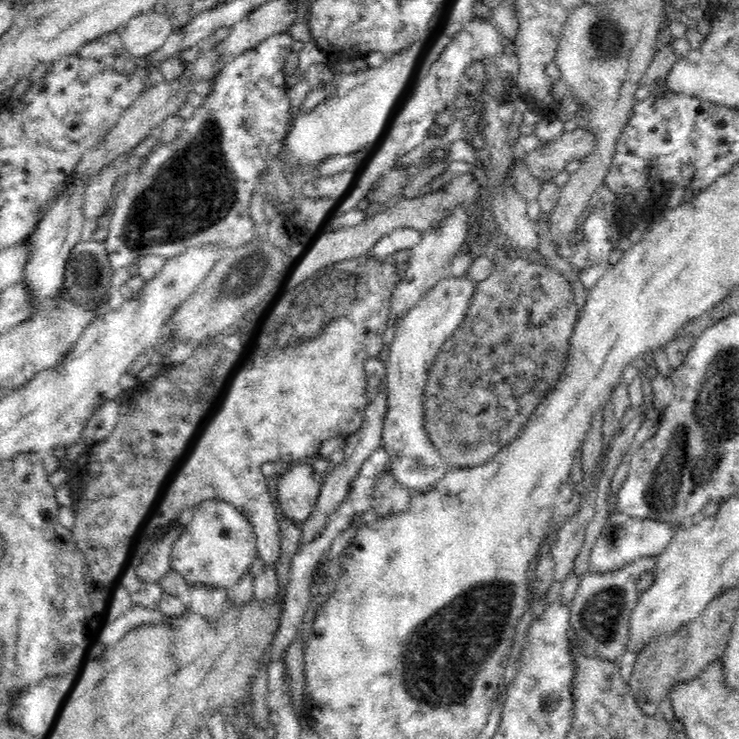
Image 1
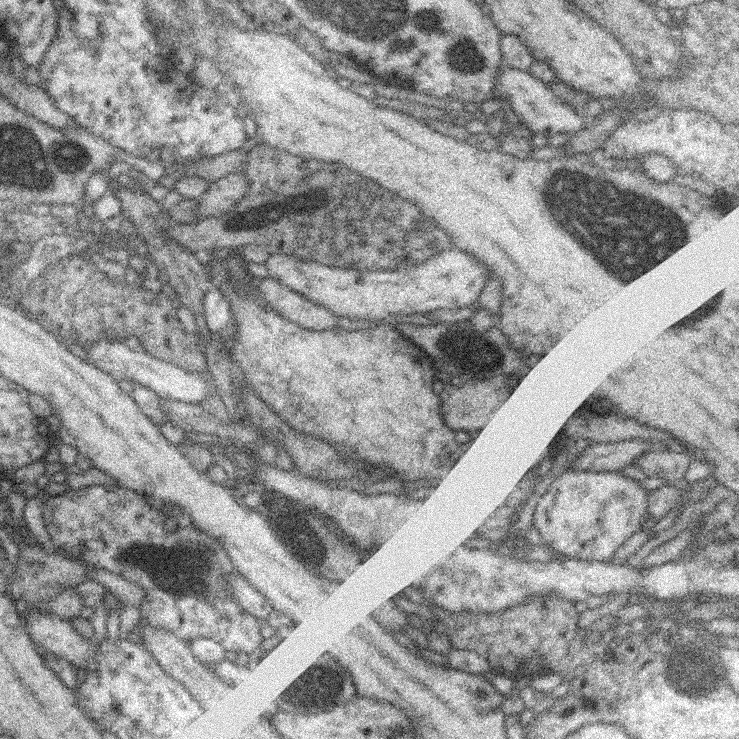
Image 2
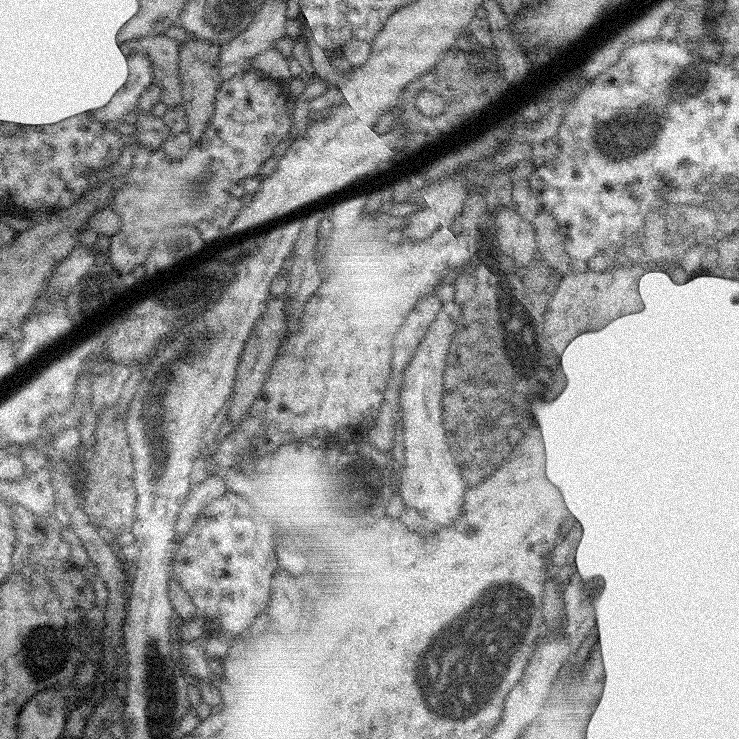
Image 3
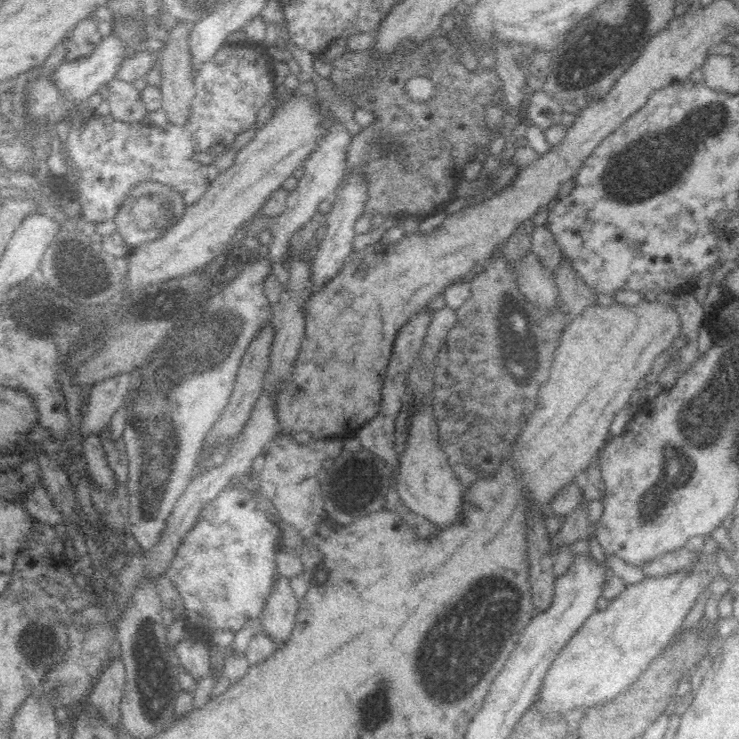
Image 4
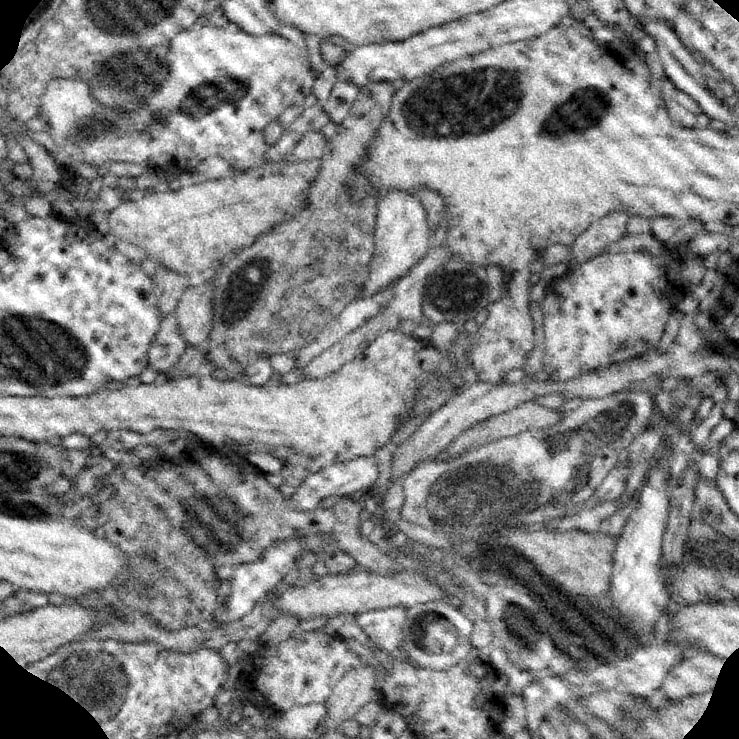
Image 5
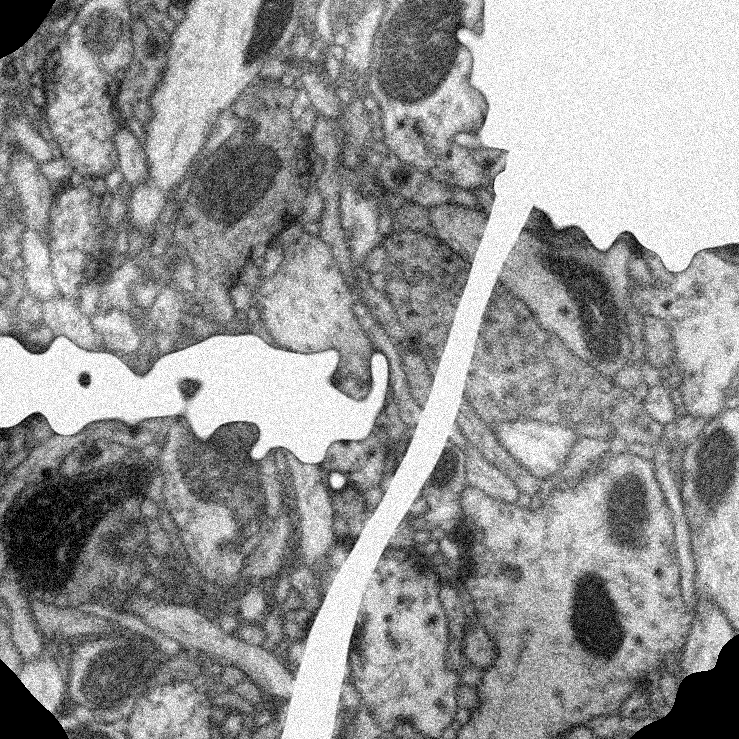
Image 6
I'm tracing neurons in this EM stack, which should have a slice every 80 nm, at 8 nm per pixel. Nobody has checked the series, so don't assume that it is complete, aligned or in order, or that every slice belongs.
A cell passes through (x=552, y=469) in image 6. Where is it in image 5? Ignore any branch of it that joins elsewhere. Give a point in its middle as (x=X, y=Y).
(x=401, y=236)

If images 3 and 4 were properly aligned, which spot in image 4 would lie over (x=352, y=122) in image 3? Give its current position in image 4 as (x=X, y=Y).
(x=329, y=87)

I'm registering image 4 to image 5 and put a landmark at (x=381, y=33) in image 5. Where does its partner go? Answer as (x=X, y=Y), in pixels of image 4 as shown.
(x=577, y=635)

